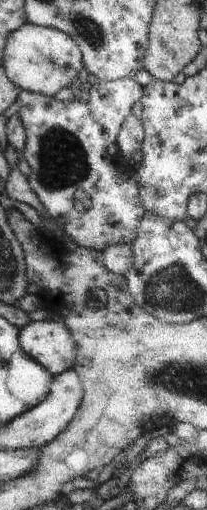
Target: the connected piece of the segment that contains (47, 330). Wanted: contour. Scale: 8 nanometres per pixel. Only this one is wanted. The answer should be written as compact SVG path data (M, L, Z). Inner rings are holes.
M49 319L32 321L22 329L20 338L23 349L55 377L74 368L78 344L66 323Z

